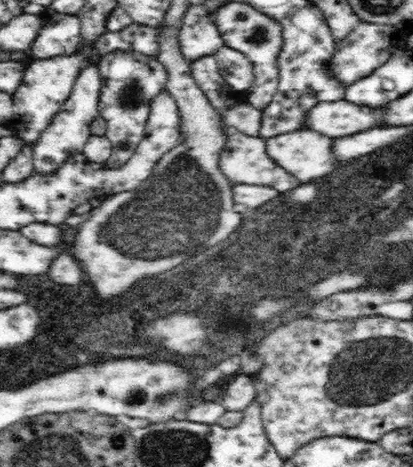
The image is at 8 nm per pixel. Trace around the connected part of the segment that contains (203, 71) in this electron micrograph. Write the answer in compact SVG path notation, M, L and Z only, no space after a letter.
M214 55L203 56L190 62L193 79L204 91L212 106L218 111L246 102L245 92L232 90L219 73Z

